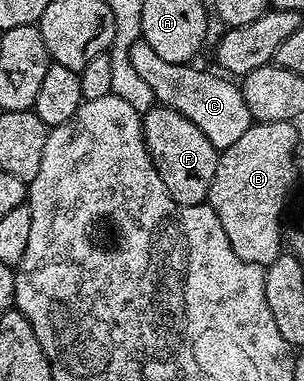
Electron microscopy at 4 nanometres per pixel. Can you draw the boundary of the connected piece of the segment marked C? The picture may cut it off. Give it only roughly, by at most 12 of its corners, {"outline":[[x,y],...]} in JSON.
{"outline":[[142,39],[128,58],[155,101],[215,148],[253,123],[241,87],[172,65]]}

